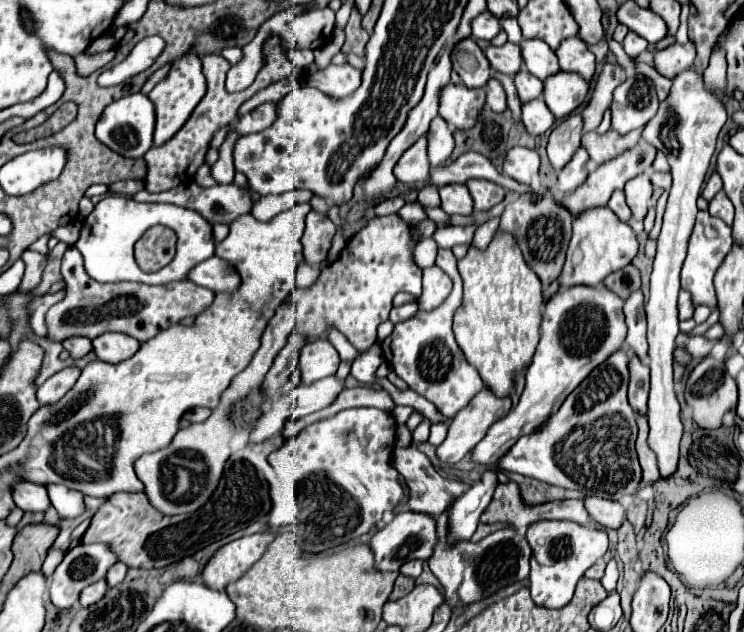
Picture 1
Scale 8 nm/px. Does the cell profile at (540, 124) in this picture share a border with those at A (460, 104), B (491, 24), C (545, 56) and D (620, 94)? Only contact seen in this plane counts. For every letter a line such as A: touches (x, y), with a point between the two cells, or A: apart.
A: apart
B: apart
C: apart
D: apart

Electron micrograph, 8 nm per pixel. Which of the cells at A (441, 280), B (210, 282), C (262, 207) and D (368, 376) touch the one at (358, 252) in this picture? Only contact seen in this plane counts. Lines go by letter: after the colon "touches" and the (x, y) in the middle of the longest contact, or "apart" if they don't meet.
A: touches (422, 285)
B: apart
C: apart
D: touches (368, 349)

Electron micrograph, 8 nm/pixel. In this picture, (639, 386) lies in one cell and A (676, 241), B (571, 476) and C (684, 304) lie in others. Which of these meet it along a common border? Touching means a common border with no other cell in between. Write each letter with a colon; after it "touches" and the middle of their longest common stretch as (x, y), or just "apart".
A: touches (649, 387)
B: touches (627, 387)
C: apart

